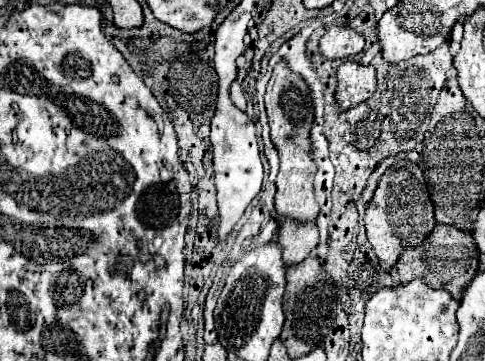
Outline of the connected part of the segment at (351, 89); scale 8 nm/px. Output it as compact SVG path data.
M343 62L337 68L335 100L341 110L349 110L375 94L375 68L357 62Z

